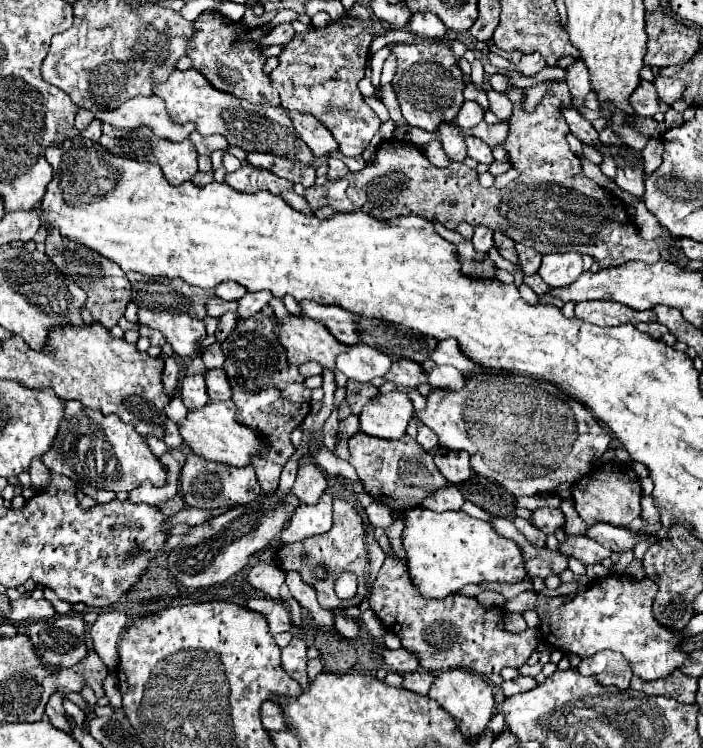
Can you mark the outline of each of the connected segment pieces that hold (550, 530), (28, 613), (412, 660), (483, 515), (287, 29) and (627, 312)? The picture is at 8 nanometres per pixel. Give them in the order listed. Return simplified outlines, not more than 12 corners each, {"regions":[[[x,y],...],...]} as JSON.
{"regions":[[[539,508],[533,524],[543,534],[565,528],[559,508]],[[11,600],[13,622],[49,620],[57,612],[49,600]],[[387,650],[385,664],[399,674],[421,670],[415,652]],[[470,501],[461,510],[481,520],[489,520],[490,514]],[[279,24],[257,46],[285,44],[295,30]],[[609,300],[577,302],[575,316],[599,326],[649,320]]]}

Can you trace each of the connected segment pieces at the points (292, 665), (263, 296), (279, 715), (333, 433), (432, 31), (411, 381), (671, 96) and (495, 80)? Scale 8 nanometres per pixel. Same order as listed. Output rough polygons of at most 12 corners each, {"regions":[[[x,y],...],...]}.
{"regions":[[[301,638],[281,650],[283,668],[307,690],[310,685]],[[269,290],[247,292],[239,300],[239,318],[253,316],[273,298]],[[263,702],[261,724],[273,732],[285,732],[283,706]],[[333,414],[323,424],[323,444],[335,450],[339,418]],[[431,12],[413,14],[409,30],[439,40],[447,26]],[[399,360],[387,374],[389,382],[417,390],[427,372],[413,360]],[[655,76],[653,84],[665,104],[673,104],[685,92],[679,78]],[[493,74],[489,84],[495,92],[507,94],[513,86],[505,74]]]}

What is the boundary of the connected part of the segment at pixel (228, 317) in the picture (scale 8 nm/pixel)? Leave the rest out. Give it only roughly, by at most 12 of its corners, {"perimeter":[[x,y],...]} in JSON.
{"perimeter":[[233,312],[219,318],[214,334],[216,342],[225,342],[235,328],[237,318]]}

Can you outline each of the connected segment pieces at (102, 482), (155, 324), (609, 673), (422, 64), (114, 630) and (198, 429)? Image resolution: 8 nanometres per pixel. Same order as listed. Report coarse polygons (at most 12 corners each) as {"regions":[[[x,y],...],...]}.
{"regions":[[[75,400],[51,472],[97,490],[165,486],[167,466],[117,416]],[[141,308],[139,322],[163,332],[173,352],[197,358],[203,320]],[[599,652],[577,670],[601,684],[629,688],[633,678],[623,654]],[[395,44],[409,126],[455,120],[467,86],[447,44]],[[101,612],[91,628],[95,652],[117,668],[117,640],[123,612]],[[211,402],[179,426],[201,458],[249,466],[267,438],[235,420],[235,404]]]}

